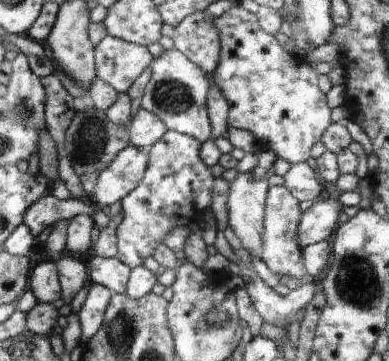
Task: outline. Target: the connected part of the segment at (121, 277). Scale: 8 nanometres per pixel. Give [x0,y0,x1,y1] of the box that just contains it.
[87,256,131,294]

